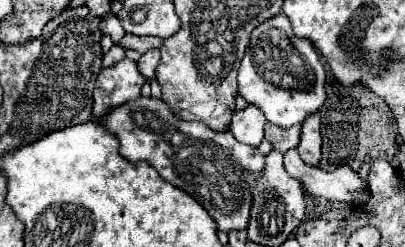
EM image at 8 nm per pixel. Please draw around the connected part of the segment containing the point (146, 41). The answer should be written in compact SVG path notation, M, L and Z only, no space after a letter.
M127 34L119 44L123 44L123 48L131 48L131 50L137 50L137 52L145 54L147 50L161 48L163 42L165 40L157 38L157 36L133 36L133 34Z

